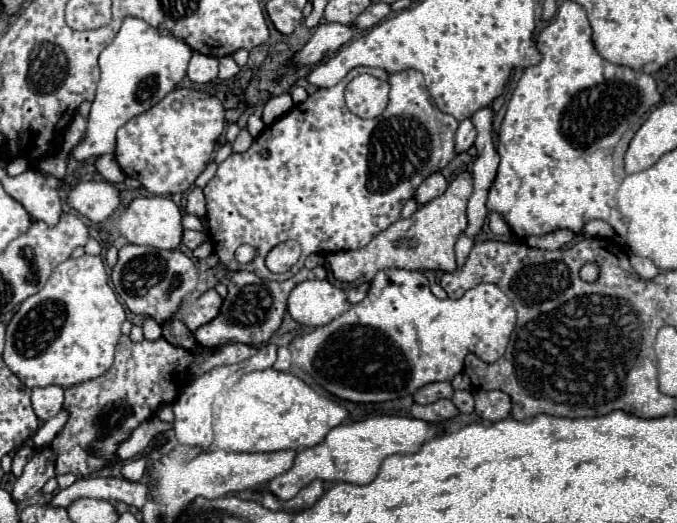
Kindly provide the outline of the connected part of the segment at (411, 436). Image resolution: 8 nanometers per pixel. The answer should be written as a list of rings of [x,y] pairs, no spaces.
[[[386,415],[372,417],[372,419],[366,419],[360,423],[338,425],[326,435],[324,443],[298,451],[292,467],[286,473],[274,477],[266,485],[266,491],[276,495],[280,501],[288,501],[288,499],[296,497],[296,493],[300,489],[304,489],[304,485],[312,483],[314,479],[366,485],[376,477],[382,461],[388,455],[416,453],[426,439],[432,439],[438,433],[440,433],[440,429],[434,427],[432,423],[426,423],[420,419],[408,419],[408,417],[386,417]]]

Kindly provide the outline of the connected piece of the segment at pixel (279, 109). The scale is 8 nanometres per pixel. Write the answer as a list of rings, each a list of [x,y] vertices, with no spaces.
[[[282,93],[274,99],[270,99],[266,105],[264,105],[264,113],[262,113],[262,121],[266,125],[272,125],[272,121],[280,119],[284,113],[288,113],[290,109],[294,107],[294,101],[290,97],[290,93]]]

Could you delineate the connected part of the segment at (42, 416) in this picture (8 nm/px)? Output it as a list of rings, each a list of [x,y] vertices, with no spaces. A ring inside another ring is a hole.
[[[56,385],[32,389],[32,407],[40,421],[52,419],[64,407],[64,389]]]

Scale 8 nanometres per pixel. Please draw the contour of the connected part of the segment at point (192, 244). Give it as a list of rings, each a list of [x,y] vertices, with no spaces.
[[[184,231],[182,243],[184,243],[190,251],[194,251],[198,245],[202,245],[202,243],[206,243],[206,241],[210,241],[210,237],[208,237],[208,233],[204,233],[204,231]]]

